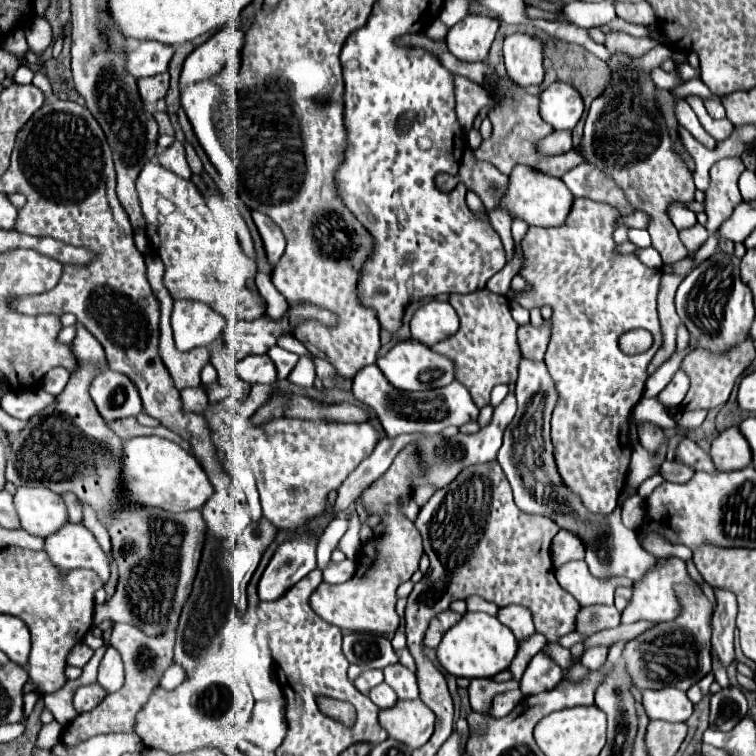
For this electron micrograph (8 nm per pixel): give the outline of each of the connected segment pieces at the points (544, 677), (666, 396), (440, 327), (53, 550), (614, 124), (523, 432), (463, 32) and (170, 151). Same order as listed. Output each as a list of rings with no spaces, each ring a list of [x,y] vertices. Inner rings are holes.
[[[540,652],[532,658],[522,676],[522,690],[524,694],[540,694],[552,690],[562,680],[562,676],[564,676],[562,668]]]
[[[678,370],[672,378],[672,382],[658,394],[660,402],[664,404],[664,407],[678,407],[682,404],[684,396],[686,396],[686,390],[688,390],[688,376],[684,370]]]
[[[432,300],[420,306],[410,320],[412,338],[424,346],[434,346],[440,340],[450,338],[458,330],[458,314],[448,302]]]
[[[66,524],[62,530],[50,534],[44,542],[44,550],[60,574],[76,568],[90,568],[98,572],[104,584],[110,578],[106,554],[98,546],[92,532],[82,524]]]
[[[656,46],[642,58],[612,56],[608,62],[612,86],[592,102],[584,138],[578,148],[588,162],[598,164],[618,186],[622,186],[636,210],[642,210],[652,218],[648,226],[652,246],[660,252],[664,264],[674,264],[682,260],[688,250],[680,242],[676,226],[666,216],[666,206],[670,206],[670,202],[692,202],[696,186],[688,166],[672,150],[664,118],[654,102],[656,86],[650,80],[648,70],[660,66],[664,60],[672,60],[672,50],[666,46]]]
[[[522,358],[520,376],[516,382],[518,412],[504,432],[504,444],[498,452],[498,462],[514,490],[514,502],[522,512],[542,514],[554,518],[554,522],[572,534],[578,534],[586,546],[586,564],[596,578],[632,578],[642,580],[646,570],[656,564],[656,556],[648,554],[636,540],[634,530],[628,530],[620,520],[620,508],[612,514],[590,514],[578,498],[578,494],[562,486],[562,478],[556,470],[554,448],[550,442],[550,414],[556,404],[554,382],[542,362]]]
[[[466,16],[448,30],[448,50],[464,62],[482,62],[498,32],[498,22],[484,16]]]
[[[174,140],[170,148],[166,148],[160,156],[158,156],[158,162],[166,168],[166,170],[172,170],[176,176],[180,178],[190,178],[192,172],[190,172],[190,166],[186,162],[186,154],[184,154],[184,146],[182,142]]]

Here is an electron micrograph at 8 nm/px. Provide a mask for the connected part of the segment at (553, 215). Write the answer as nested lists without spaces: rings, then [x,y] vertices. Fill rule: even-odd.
[[[516,166],[508,176],[508,184],[498,202],[498,208],[506,210],[512,218],[524,220],[526,224],[562,226],[562,222],[566,220],[566,216],[572,208],[572,202],[574,202],[574,196],[570,194],[570,190],[566,190],[566,186],[562,186],[560,178],[542,174],[528,166]]]

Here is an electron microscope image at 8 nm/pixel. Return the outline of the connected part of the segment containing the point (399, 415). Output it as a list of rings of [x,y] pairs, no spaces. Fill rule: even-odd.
[[[370,364],[354,376],[352,384],[356,400],[360,400],[364,406],[372,408],[388,436],[398,436],[404,432],[422,432],[422,434],[438,434],[448,426],[462,426],[466,422],[472,422],[478,418],[478,408],[472,402],[470,392],[464,384],[458,384],[458,380],[450,382],[448,386],[426,390],[426,392],[402,392],[396,390],[380,372],[376,364]]]

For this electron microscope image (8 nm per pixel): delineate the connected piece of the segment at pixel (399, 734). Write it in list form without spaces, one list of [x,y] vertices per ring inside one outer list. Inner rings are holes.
[[[400,700],[392,708],[380,710],[378,722],[390,738],[420,748],[434,732],[434,712],[422,700]]]

